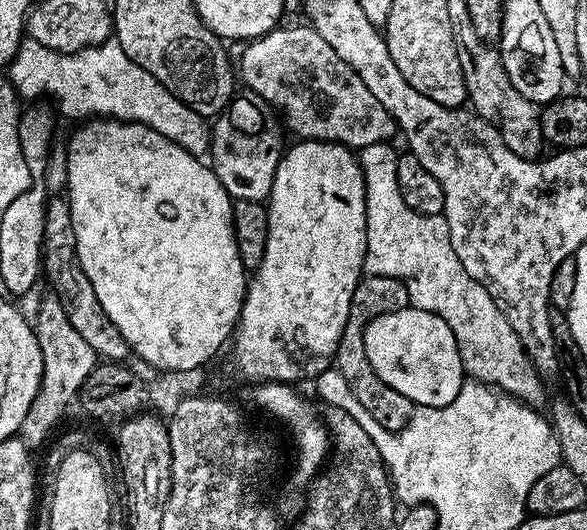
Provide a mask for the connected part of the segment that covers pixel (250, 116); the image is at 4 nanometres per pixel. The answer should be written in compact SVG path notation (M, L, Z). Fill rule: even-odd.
M248 91L242 94L242 97L241 94L234 96L228 109L212 122L208 156L213 157L213 161L211 160L213 174L217 176L219 183L223 183L230 197L264 202L277 176L278 163L283 160L285 150L281 133L283 127L268 101Z

